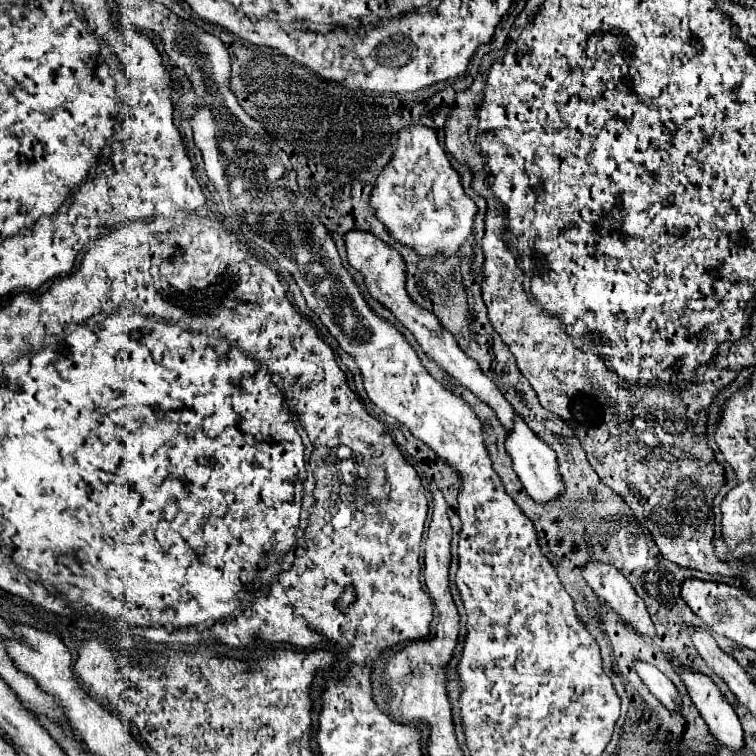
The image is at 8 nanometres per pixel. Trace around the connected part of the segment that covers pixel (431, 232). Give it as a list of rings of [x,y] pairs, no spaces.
[[[422,124],[398,132],[396,150],[370,192],[370,206],[392,238],[414,248],[422,258],[454,256],[472,234],[478,214],[478,206],[462,188],[460,174],[438,144],[436,132]]]

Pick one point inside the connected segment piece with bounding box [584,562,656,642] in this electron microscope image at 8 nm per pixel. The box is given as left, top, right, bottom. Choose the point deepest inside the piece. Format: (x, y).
(608, 584)

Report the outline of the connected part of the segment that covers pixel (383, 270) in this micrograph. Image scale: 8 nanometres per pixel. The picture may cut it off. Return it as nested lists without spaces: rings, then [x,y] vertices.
[[[352,230],[352,232],[346,232],[342,238],[344,238],[346,252],[348,252],[348,262],[350,262],[350,266],[352,266],[354,270],[358,270],[358,272],[364,276],[364,282],[366,282],[366,288],[368,288],[370,296],[372,296],[374,300],[382,302],[382,304],[414,334],[416,342],[420,344],[420,348],[424,350],[424,354],[426,354],[432,362],[436,362],[436,364],[438,364],[448,376],[452,376],[460,386],[468,388],[476,398],[480,398],[484,404],[488,404],[488,406],[496,412],[500,424],[510,432],[510,430],[512,430],[512,420],[514,420],[514,416],[516,416],[516,410],[514,410],[512,404],[502,396],[502,392],[498,390],[498,386],[496,386],[488,376],[484,376],[484,374],[480,372],[478,364],[476,364],[474,360],[470,360],[470,358],[458,348],[454,336],[438,324],[436,316],[432,316],[430,312],[422,310],[418,304],[414,304],[414,302],[410,300],[410,296],[406,294],[406,288],[404,288],[404,280],[406,280],[406,278],[404,278],[404,272],[406,272],[406,266],[404,266],[402,256],[400,256],[396,250],[388,248],[382,240],[378,240],[378,238],[376,238],[374,234],[370,234],[370,232]]]

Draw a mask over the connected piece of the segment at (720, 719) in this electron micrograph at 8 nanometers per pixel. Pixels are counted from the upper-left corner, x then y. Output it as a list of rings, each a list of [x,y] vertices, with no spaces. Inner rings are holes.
[[[676,668],[682,674],[682,680],[688,688],[688,694],[696,708],[700,710],[704,722],[708,724],[710,734],[716,742],[730,752],[744,750],[744,730],[734,708],[726,702],[722,692],[712,684],[710,678],[690,672],[688,668]]]

